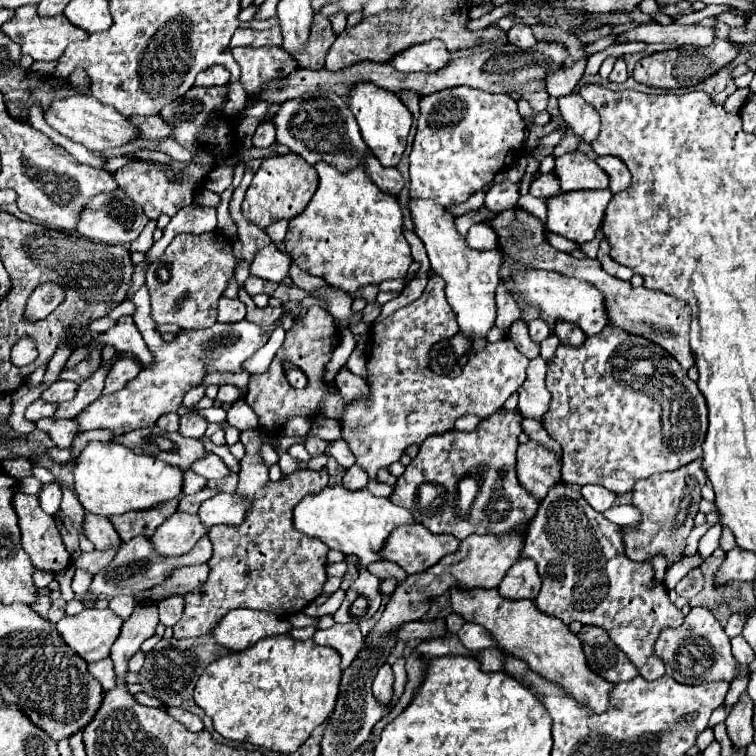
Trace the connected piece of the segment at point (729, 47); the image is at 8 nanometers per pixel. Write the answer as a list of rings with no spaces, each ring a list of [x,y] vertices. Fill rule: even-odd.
[[[715,39],[711,45],[707,47],[693,47],[693,45],[683,45],[679,49],[671,49],[671,51],[661,51],[661,53],[653,53],[643,57],[641,61],[637,61],[635,69],[633,69],[633,79],[637,83],[643,85],[651,85],[651,87],[661,87],[661,89],[677,89],[677,87],[693,87],[697,83],[701,83],[703,79],[711,77],[715,71],[719,71],[721,67],[725,67],[735,55],[737,55],[737,47],[733,41],[729,39]]]

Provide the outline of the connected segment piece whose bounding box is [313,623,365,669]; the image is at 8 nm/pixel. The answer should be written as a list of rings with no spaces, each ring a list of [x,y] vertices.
[[[357,623],[333,625],[327,631],[317,629],[313,635],[313,641],[317,645],[329,645],[329,647],[337,649],[341,655],[341,669],[347,669],[359,657],[359,651],[365,647],[363,635],[361,635]]]

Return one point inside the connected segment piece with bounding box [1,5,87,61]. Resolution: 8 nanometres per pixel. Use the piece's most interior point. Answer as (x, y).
(44, 38)

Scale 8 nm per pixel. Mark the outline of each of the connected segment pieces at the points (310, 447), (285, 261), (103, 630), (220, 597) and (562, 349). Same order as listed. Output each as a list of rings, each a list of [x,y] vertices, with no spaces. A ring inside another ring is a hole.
[[[308,436],[305,447],[311,457],[315,457],[323,453],[329,444],[329,441],[319,439],[316,436]]]
[[[273,243],[261,249],[251,263],[251,275],[275,283],[281,283],[285,277],[289,277],[289,271],[291,271],[289,255],[277,249],[277,245]]]
[[[85,609],[79,615],[65,615],[57,623],[63,641],[87,663],[109,657],[123,619],[107,609]]]
[[[241,431],[241,443],[245,445],[245,457],[239,461],[241,471],[239,471],[239,485],[237,485],[237,495],[249,503],[247,509],[247,519],[239,527],[227,527],[227,525],[215,525],[209,529],[209,539],[213,543],[213,557],[209,559],[209,579],[189,595],[185,595],[185,611],[179,623],[173,627],[173,637],[175,639],[194,638],[199,635],[207,635],[213,625],[231,609],[247,607],[247,609],[261,609],[261,611],[271,611],[283,619],[291,617],[293,613],[299,613],[305,605],[315,601],[321,595],[321,587],[327,579],[325,565],[327,565],[327,551],[329,547],[321,543],[319,539],[311,539],[303,533],[299,533],[293,527],[291,515],[295,505],[309,493],[321,491],[327,487],[327,467],[319,471],[311,469],[299,469],[285,479],[271,481],[269,479],[269,469],[263,465],[259,459],[259,447],[261,447],[261,437],[257,431]]]
[[[607,325],[601,333],[597,333],[593,337],[587,337],[585,345],[579,347],[579,349],[559,345],[555,357],[547,363],[545,381],[547,381],[547,389],[551,391],[553,399],[551,399],[549,411],[543,417],[543,427],[563,447],[563,467],[561,467],[563,483],[575,483],[575,485],[581,485],[581,487],[589,485],[589,483],[595,483],[595,485],[603,485],[603,487],[611,489],[619,497],[631,493],[639,479],[647,479],[647,477],[651,477],[655,473],[663,473],[663,471],[673,471],[673,469],[679,469],[679,467],[683,467],[683,465],[687,465],[687,463],[691,463],[695,459],[701,459],[703,457],[701,443],[703,443],[705,431],[707,431],[707,405],[705,405],[705,399],[703,399],[697,383],[687,377],[687,371],[677,363],[677,359],[671,357],[665,349],[639,353],[639,351],[647,351],[647,349],[639,349],[637,341],[633,341],[633,337],[625,337],[625,335],[627,335],[625,331]]]

